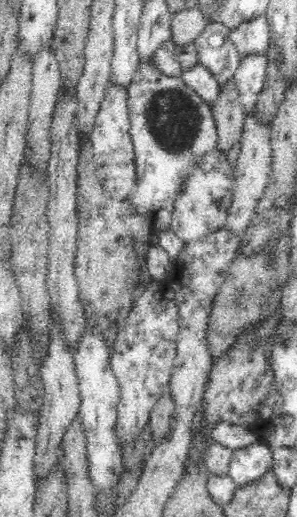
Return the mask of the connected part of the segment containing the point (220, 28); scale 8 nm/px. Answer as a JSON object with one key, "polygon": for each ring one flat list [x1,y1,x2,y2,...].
{"polygon":[[210,21,194,41,199,64,214,75,221,88,233,79,241,61,229,35,230,30,222,22]]}

